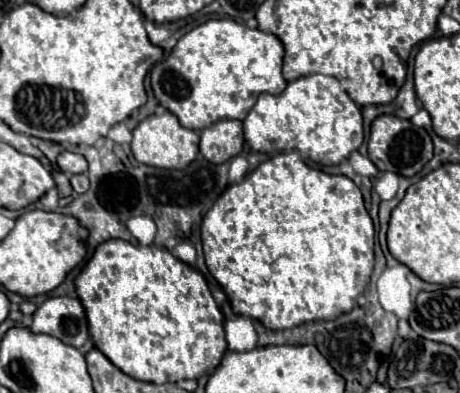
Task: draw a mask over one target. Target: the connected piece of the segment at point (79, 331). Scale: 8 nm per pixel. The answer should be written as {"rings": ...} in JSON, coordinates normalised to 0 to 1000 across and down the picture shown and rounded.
{"rings":[[[107,756],[72,796],[72,822],[63,837],[72,847],[115,852],[141,878],[167,888],[193,863],[185,791],[172,761],[154,756]]]}

